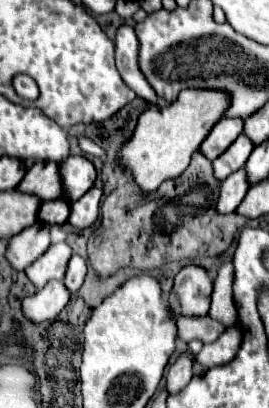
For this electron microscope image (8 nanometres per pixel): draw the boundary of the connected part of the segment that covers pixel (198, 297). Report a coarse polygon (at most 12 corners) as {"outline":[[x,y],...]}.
{"outline":[[183,268],[169,294],[175,316],[207,316],[211,278]]}

